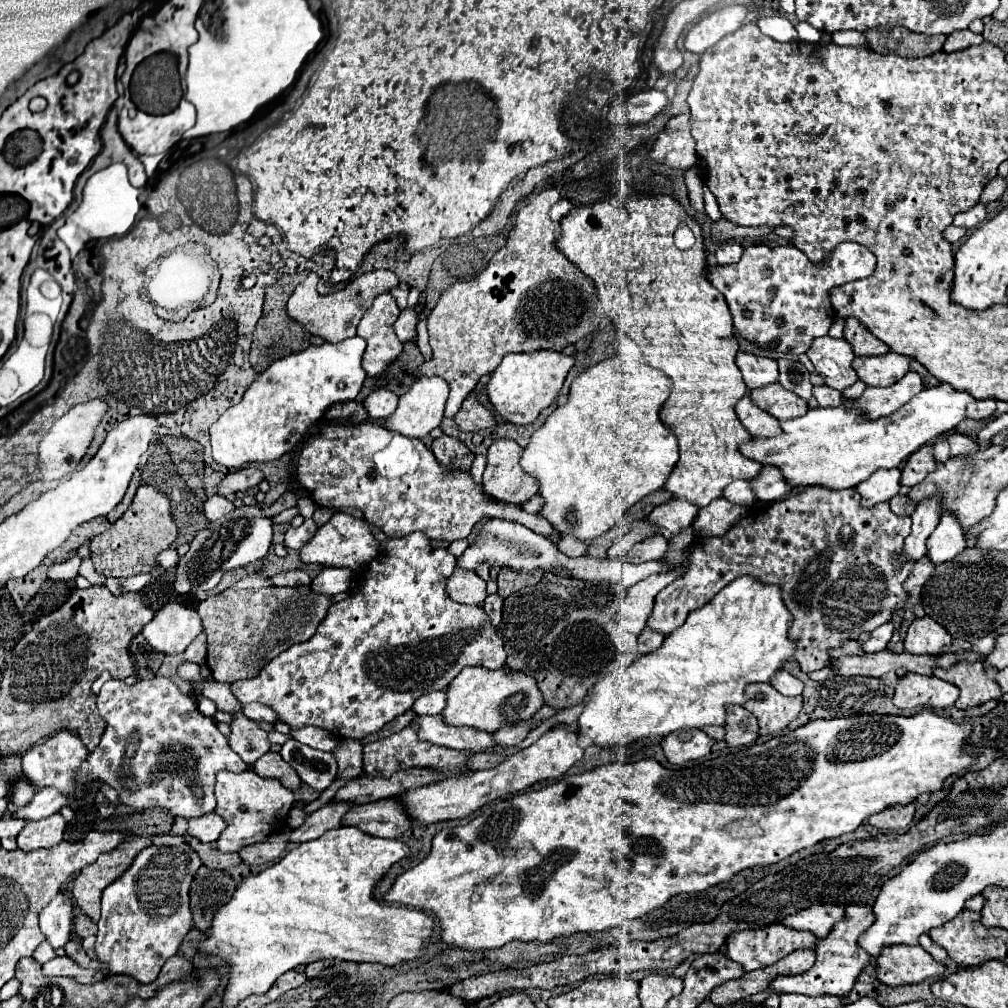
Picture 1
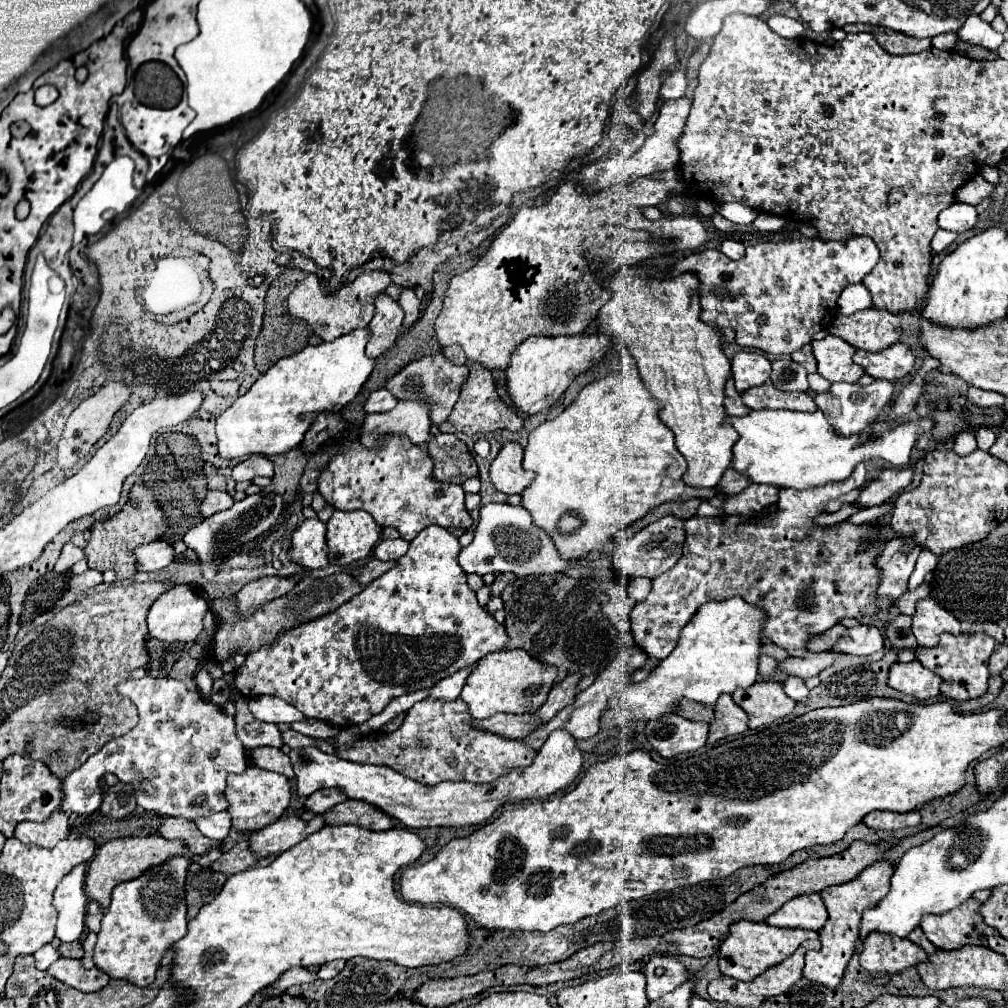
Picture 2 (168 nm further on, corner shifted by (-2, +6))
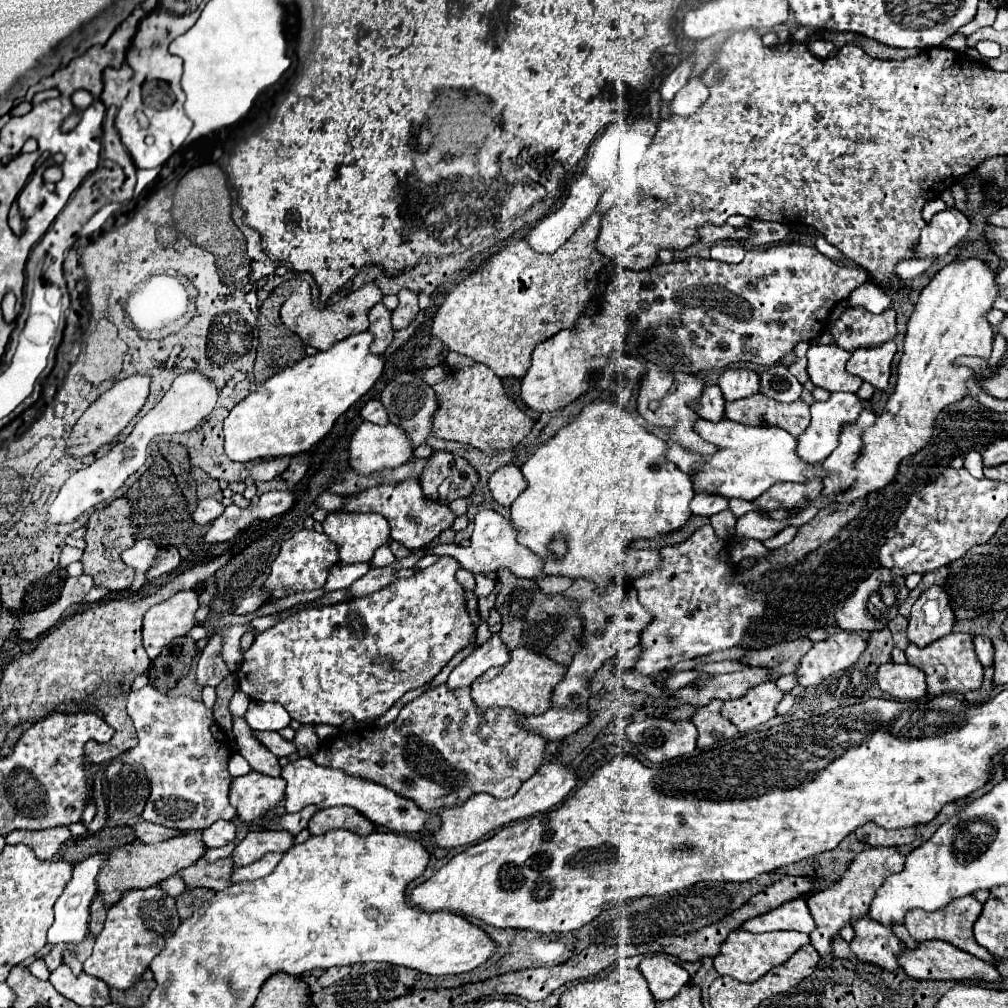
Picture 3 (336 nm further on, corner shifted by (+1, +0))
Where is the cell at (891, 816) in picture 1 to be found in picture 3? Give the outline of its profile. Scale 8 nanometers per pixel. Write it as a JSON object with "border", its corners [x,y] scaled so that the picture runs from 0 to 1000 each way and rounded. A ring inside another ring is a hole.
{"border":[[[868,815],[852,819],[848,827],[854,835],[864,839],[894,839],[894,837],[904,837],[908,833],[908,821],[880,823]]]}

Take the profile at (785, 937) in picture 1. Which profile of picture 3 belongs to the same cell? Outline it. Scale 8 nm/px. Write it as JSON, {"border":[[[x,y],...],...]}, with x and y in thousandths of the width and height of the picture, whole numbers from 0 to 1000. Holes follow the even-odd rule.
{"border":[[[735,921],[727,923],[721,933],[715,937],[715,944],[707,950],[709,954],[709,962],[713,968],[725,968],[733,974],[749,974],[753,972],[757,966],[761,966],[765,960],[781,954],[791,940],[803,937],[803,929],[795,927],[795,925],[761,925],[761,927],[747,927],[747,925],[739,925]]]}

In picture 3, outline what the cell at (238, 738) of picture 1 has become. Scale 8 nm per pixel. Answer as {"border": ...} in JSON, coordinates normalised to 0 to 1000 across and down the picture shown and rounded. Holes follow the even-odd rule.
{"border":[[[255,724],[251,726],[251,730],[261,738],[261,740],[265,740],[275,752],[279,752],[279,750],[287,750],[287,748],[291,748],[293,746],[293,738],[291,736],[285,736],[285,734],[281,734],[275,726],[263,726],[263,728],[255,728]]]}

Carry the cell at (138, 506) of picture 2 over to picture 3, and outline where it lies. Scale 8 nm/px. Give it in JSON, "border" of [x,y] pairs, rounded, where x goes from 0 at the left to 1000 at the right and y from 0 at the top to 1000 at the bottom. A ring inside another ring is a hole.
{"border":[[[124,492],[112,496],[106,504],[90,510],[90,514],[86,518],[86,530],[84,530],[86,544],[82,548],[80,558],[84,562],[84,569],[92,571],[94,581],[104,581],[104,583],[108,583],[112,587],[126,585],[130,581],[132,563],[122,560],[120,548],[132,542],[134,528],[136,528],[136,522],[130,516],[130,500],[128,500],[128,496]]]}

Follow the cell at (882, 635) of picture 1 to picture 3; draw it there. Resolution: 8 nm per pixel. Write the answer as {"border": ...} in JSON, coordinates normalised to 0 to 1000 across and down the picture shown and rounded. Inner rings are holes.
{"border":[[[830,625],[822,629],[820,635],[809,637],[807,643],[797,651],[791,671],[795,681],[814,679],[824,669],[846,661],[856,647],[860,645],[862,637],[856,629]]]}

